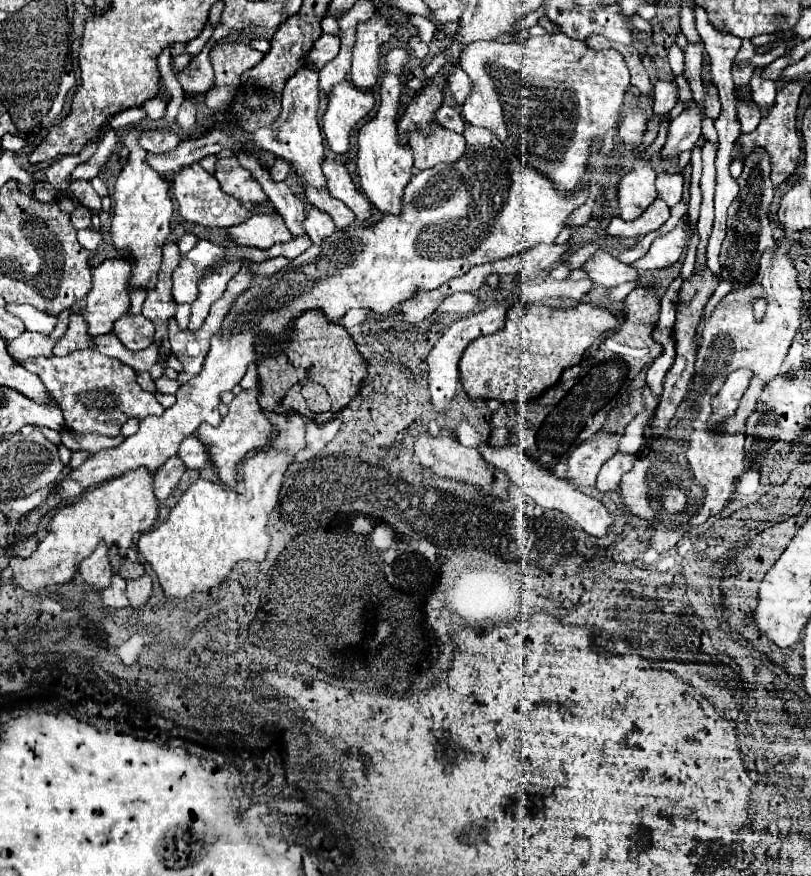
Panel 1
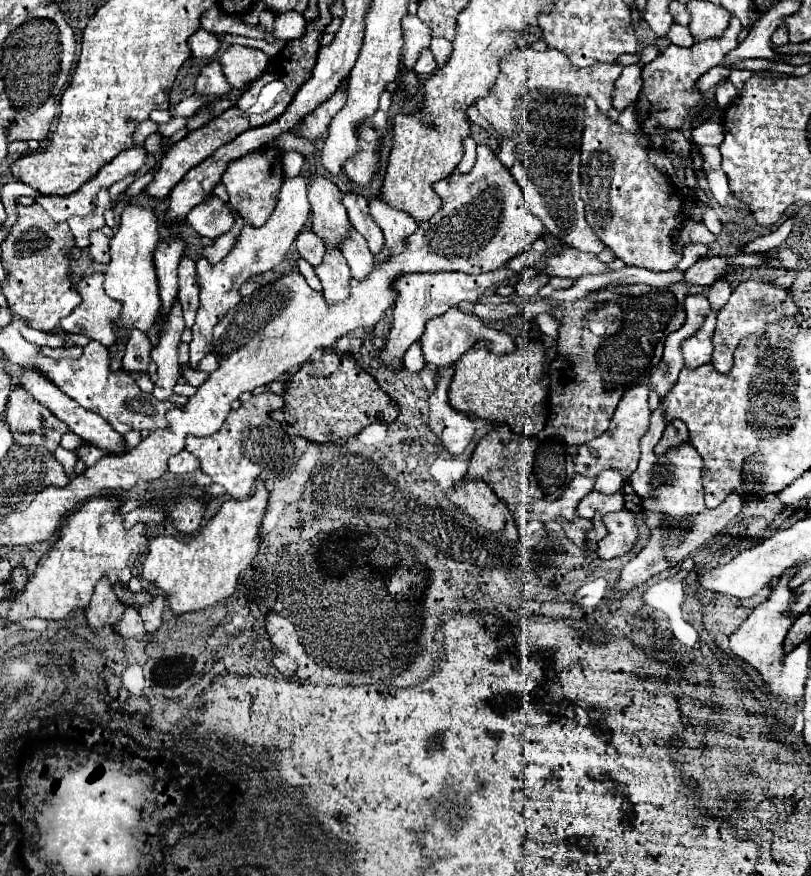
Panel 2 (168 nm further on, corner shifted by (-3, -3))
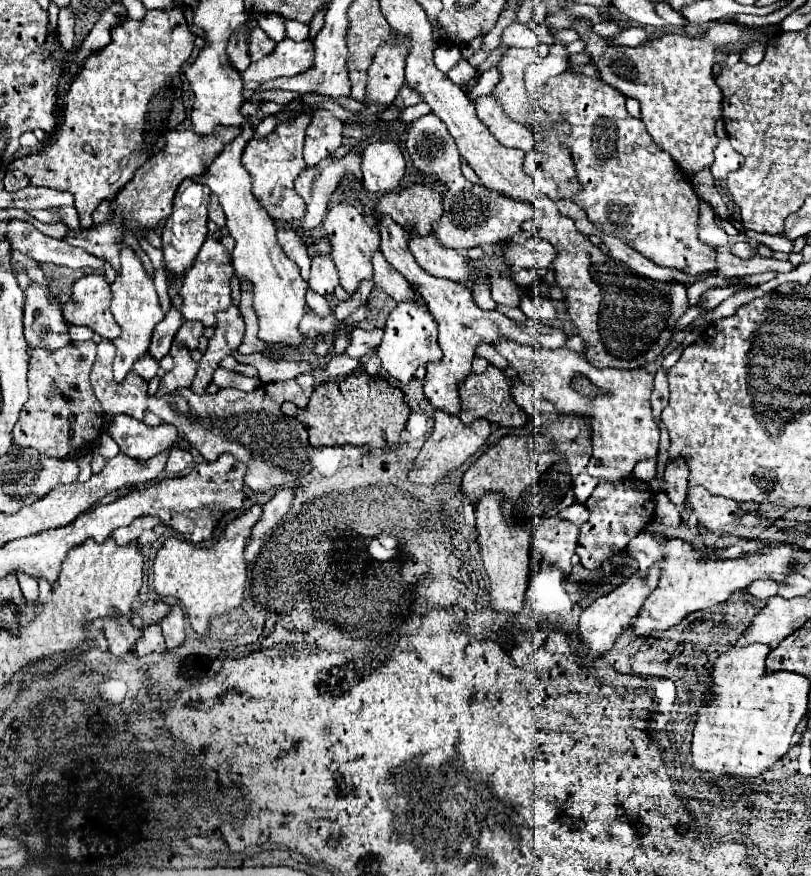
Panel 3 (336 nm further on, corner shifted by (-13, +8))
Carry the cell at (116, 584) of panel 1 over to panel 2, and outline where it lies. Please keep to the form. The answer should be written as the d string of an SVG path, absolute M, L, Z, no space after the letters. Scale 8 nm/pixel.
M126 608L124 610L118 634L124 640L130 640L130 638L134 638L134 640L146 640L148 638L148 632L144 632L144 624L140 620L140 614L134 608Z

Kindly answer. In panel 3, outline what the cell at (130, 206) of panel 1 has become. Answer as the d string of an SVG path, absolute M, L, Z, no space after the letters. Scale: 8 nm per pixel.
M122 247L120 261L122 261L120 273L116 275L116 281L112 283L112 291L114 291L112 315L122 329L122 335L118 339L114 339L114 345L116 345L114 379L116 381L122 381L128 375L128 371L132 369L132 363L148 351L152 331L164 319L164 311L160 307L160 299L158 299L158 293L156 293L156 287L154 287L154 279L146 273L136 251L132 247Z

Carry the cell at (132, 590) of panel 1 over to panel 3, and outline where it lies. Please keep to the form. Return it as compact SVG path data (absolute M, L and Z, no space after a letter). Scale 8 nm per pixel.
M178 605L170 607L170 613L160 621L160 627L162 627L168 649L182 645L186 623L184 623L184 613L182 613L182 609Z

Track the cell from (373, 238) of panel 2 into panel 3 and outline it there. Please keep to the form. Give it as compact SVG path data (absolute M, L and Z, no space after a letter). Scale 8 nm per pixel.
M372 213L372 217L376 219L376 229L380 233L380 251L384 253L384 257L388 259L388 263L400 271L408 281L412 281L424 301L430 305L430 311L434 313L436 321L438 321L438 343L440 349L444 353L440 363L430 363L426 365L426 383L424 383L424 395L426 399L436 407L442 409L446 413L458 415L460 411L460 399L458 399L458 381L462 381L462 377L466 377L470 373L472 367L472 359L476 357L476 347L482 343L492 343L496 345L498 341L502 341L502 337L506 337L506 341L514 341L514 343L522 343L522 345L532 345L538 349L556 349L562 347L566 341L566 333L562 329L552 329L544 323L536 323L534 319L526 319L524 323L512 321L506 315L502 315L500 311L482 311L474 299L472 293L466 285L458 285L454 281L446 281L446 279L438 279L438 277L430 277L428 273L424 273L424 269L414 261L412 253L406 247L406 235L404 229L398 227L396 221L390 221L390 217L378 217L376 213Z

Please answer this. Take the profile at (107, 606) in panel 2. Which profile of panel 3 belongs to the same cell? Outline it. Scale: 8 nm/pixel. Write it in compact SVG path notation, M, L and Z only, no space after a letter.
M114 613L112 617L104 619L104 635L106 635L110 651L116 657L120 657L128 651L134 651L136 639L140 637L140 631L134 629L134 625L128 621L126 615Z

